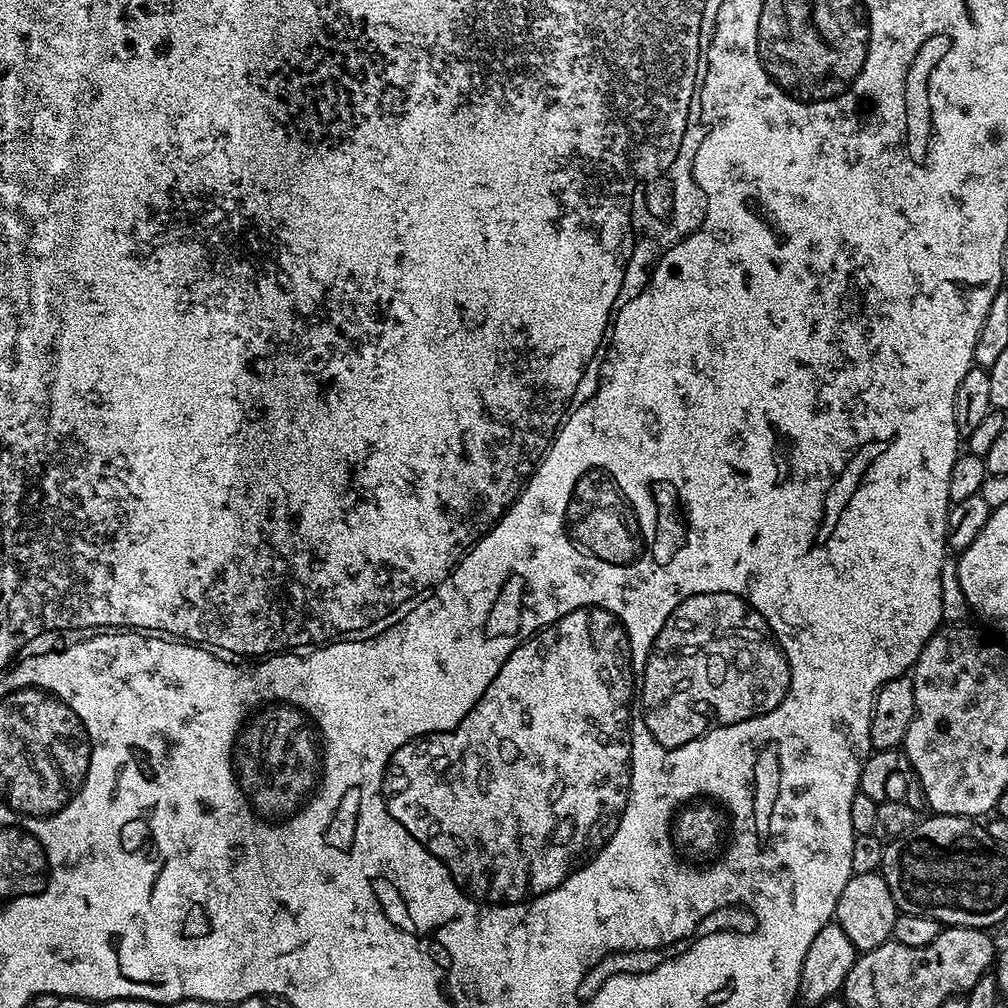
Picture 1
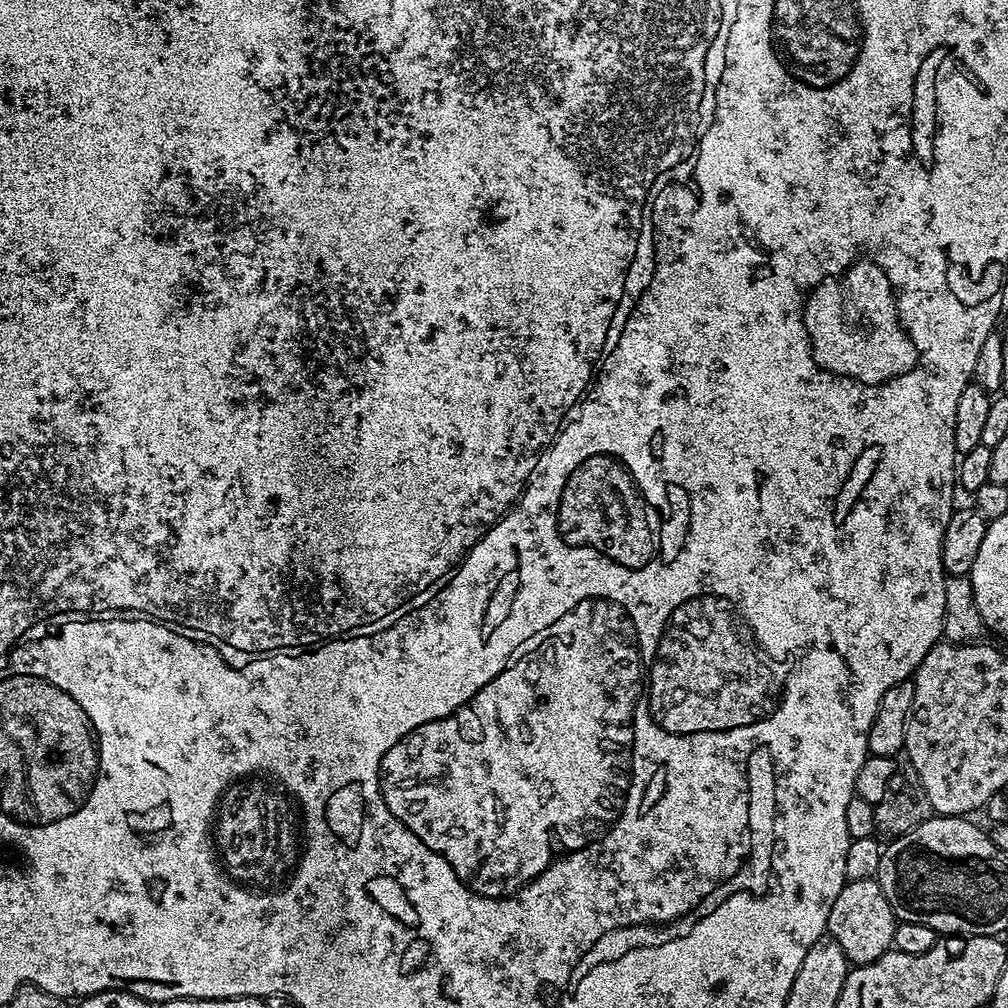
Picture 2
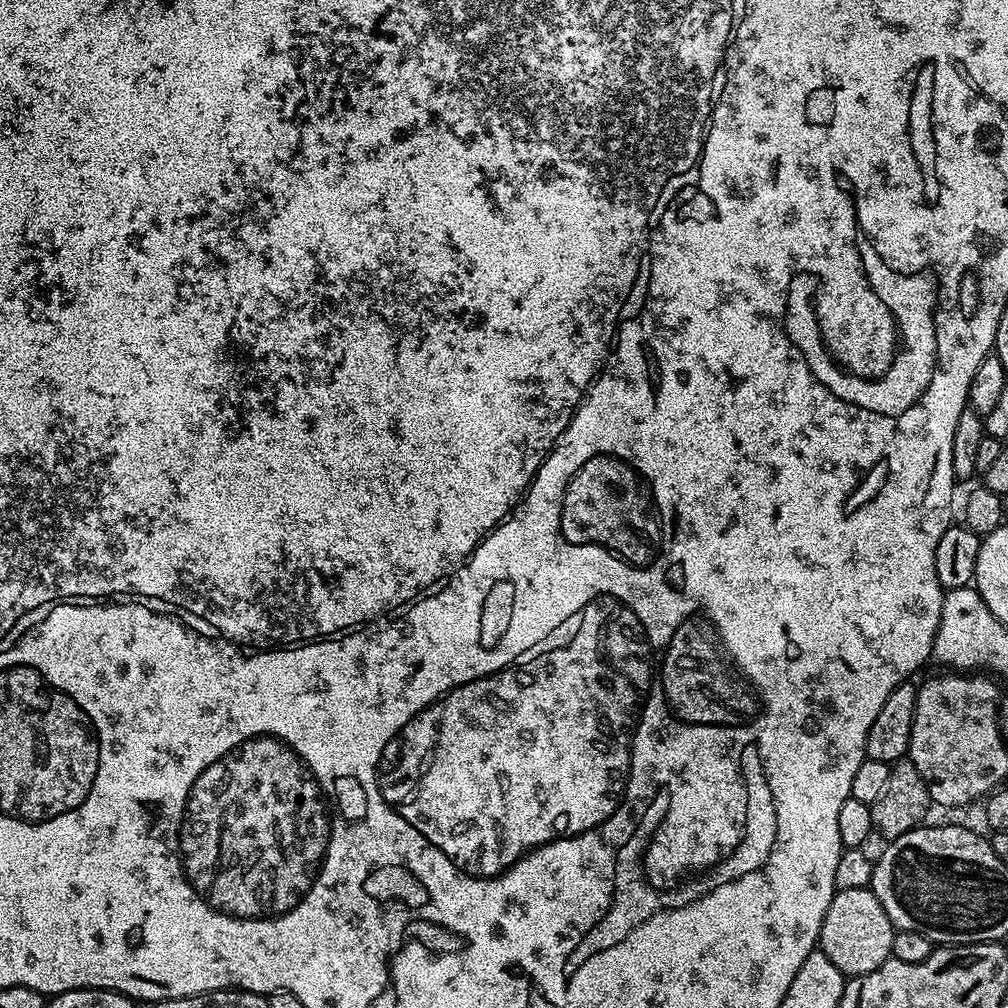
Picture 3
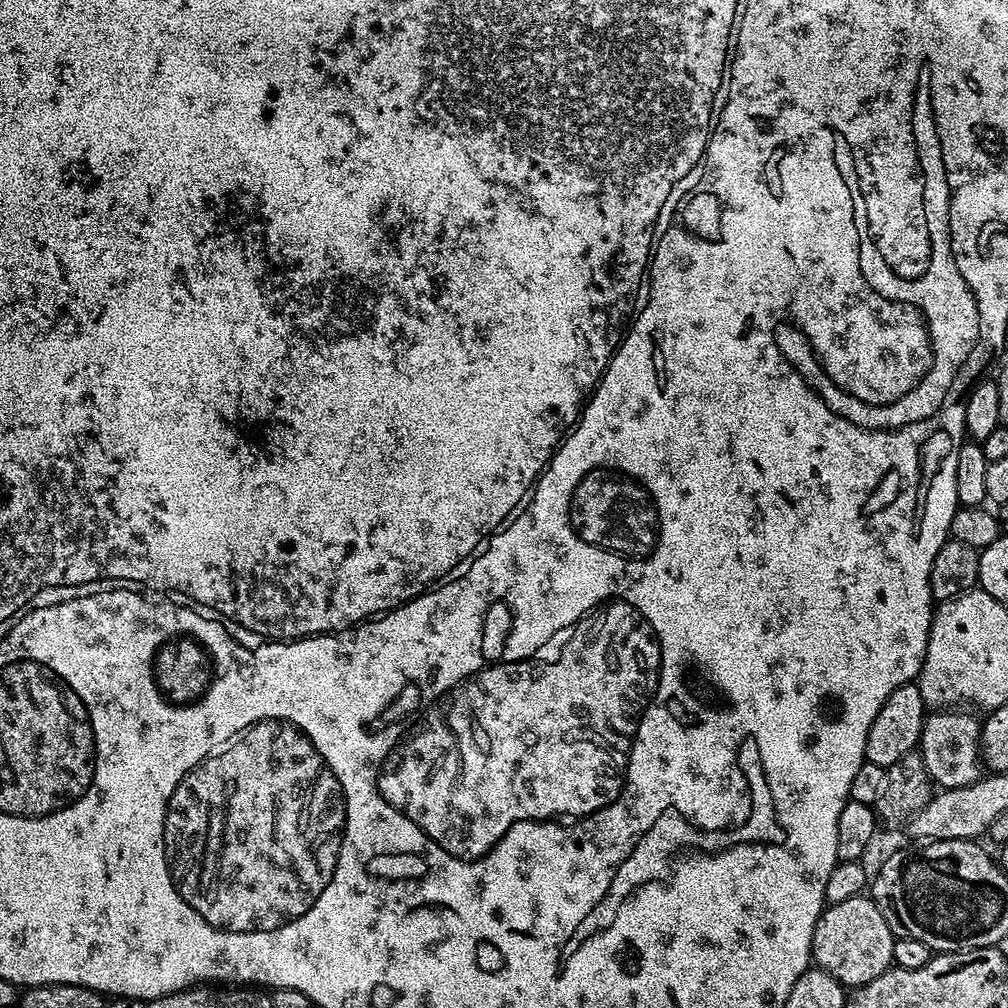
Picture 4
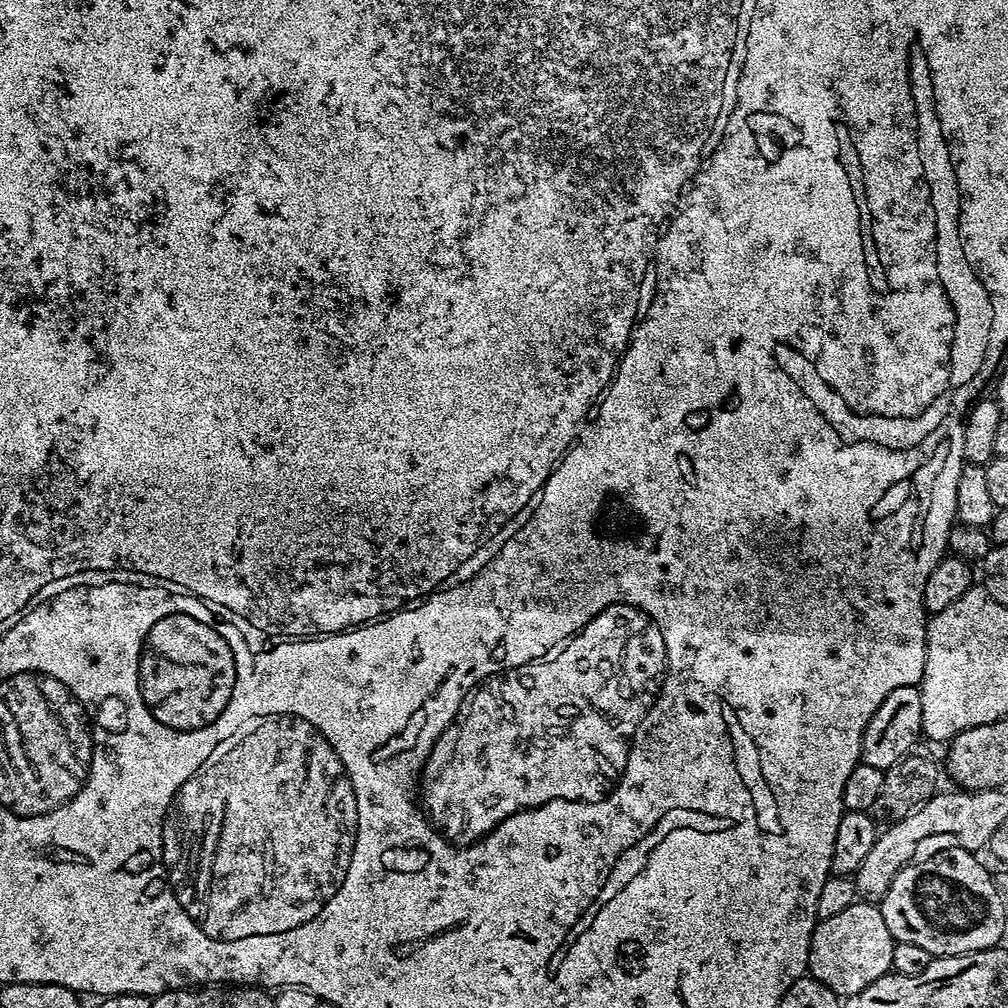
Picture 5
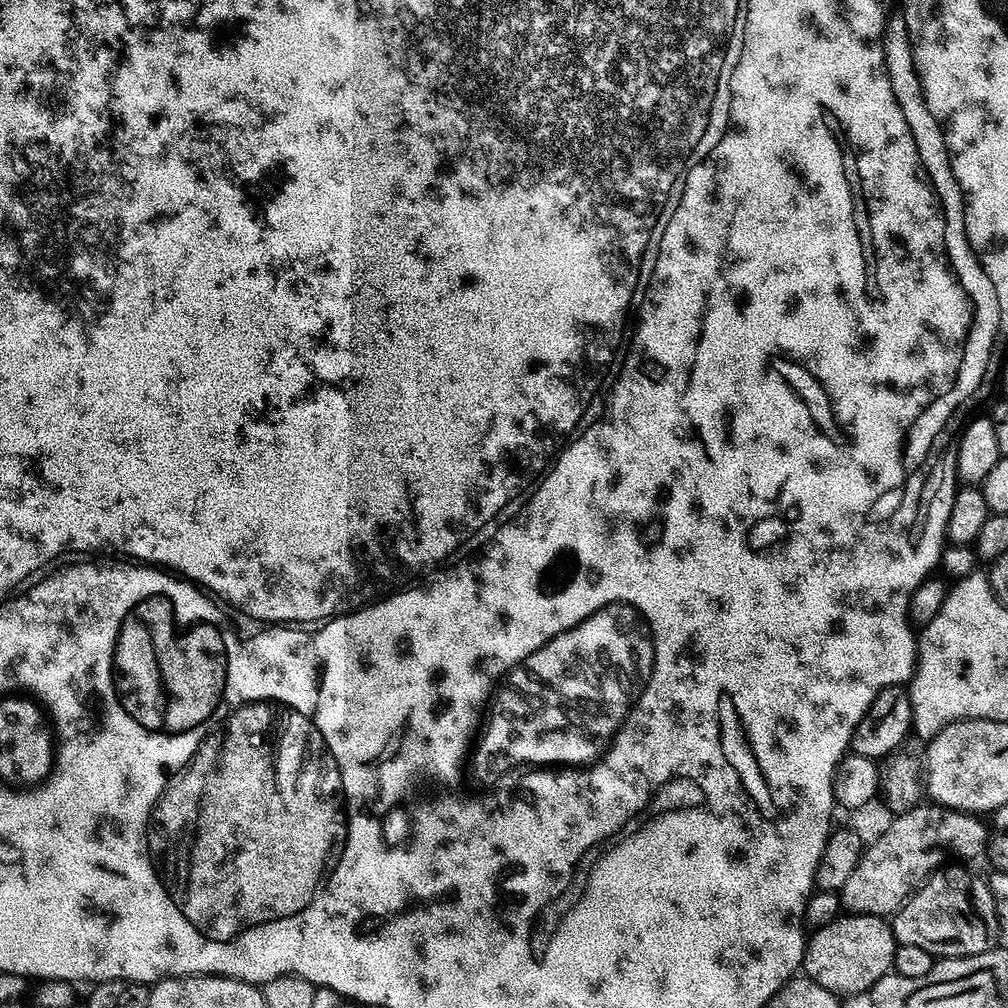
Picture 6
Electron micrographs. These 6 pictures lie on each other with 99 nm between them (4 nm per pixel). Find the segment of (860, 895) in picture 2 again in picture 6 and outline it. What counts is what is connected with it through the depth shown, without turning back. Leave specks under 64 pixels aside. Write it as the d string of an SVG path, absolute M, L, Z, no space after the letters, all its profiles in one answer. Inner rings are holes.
M841 914L807 937L802 972L836 997L856 996L893 971L892 960L896 957L897 947L898 941L887 919Z

